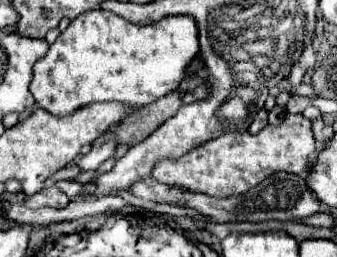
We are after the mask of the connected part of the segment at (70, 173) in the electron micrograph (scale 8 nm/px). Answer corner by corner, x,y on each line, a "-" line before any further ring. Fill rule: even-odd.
73,164
71,166
65,167
59,171
57,171
47,182
45,182
45,186
53,186
55,182
59,182
61,180
72,180
77,177
81,173
80,168
77,164

